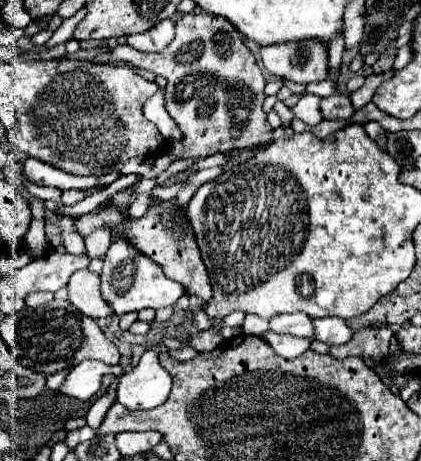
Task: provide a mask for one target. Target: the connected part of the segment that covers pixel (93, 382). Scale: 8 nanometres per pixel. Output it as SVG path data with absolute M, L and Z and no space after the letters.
M81 362L77 364L63 386L59 388L63 394L73 394L79 400L91 400L95 392L101 388L101 376L103 374L114 374L122 376L126 369L120 365L107 366L103 362Z

